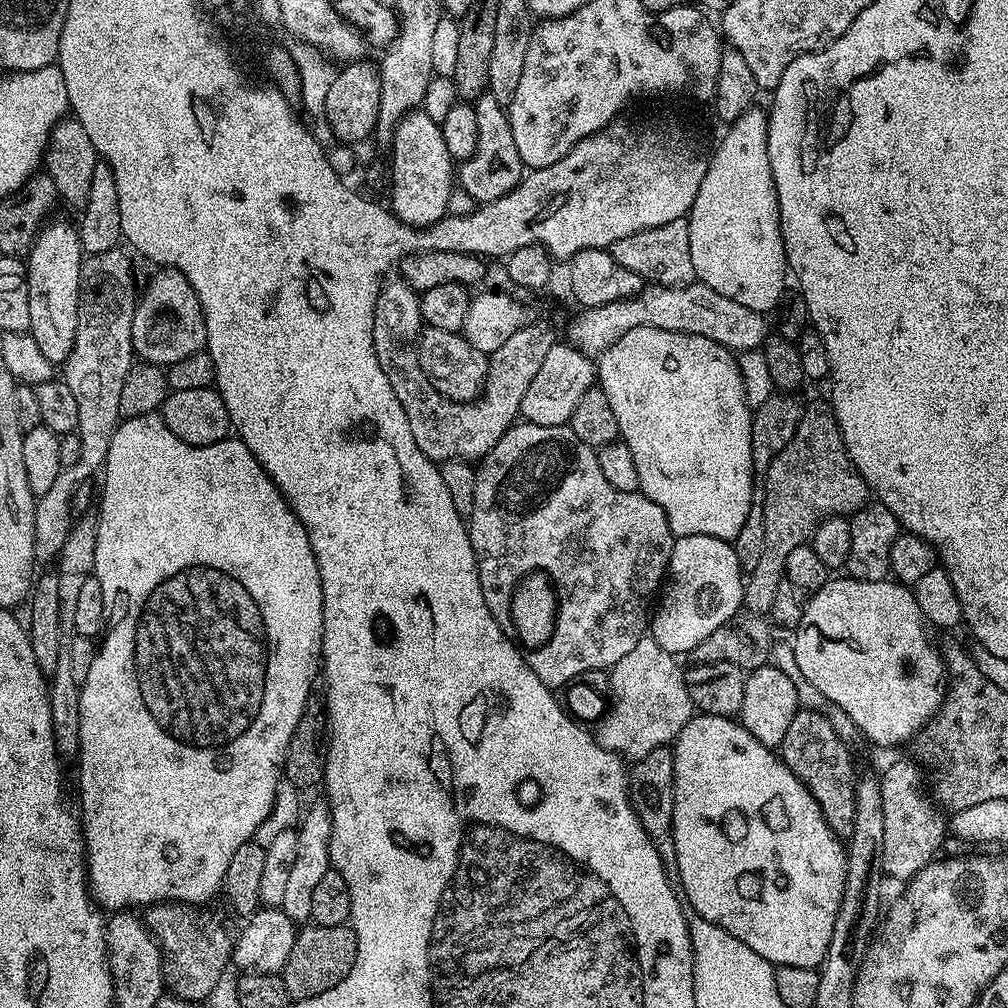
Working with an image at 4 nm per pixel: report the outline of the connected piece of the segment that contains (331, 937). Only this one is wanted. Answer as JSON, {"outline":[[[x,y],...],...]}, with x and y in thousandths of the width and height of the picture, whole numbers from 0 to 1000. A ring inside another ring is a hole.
{"outline":[[[303,918],[294,928],[292,940],[280,965],[287,989],[290,992],[303,992],[329,981],[347,964],[353,949],[354,928],[346,918]]]}

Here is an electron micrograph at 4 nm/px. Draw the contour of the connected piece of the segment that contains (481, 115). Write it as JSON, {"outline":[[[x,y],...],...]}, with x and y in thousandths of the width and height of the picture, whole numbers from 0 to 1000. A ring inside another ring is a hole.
{"outline":[[[480,90],[470,100],[474,113],[474,145],[470,145],[470,153],[466,157],[455,160],[454,187],[473,203],[485,202],[510,188],[520,178],[522,168],[514,153],[514,145],[510,141],[510,129],[506,129],[506,121],[501,106],[493,101],[490,93]]]}

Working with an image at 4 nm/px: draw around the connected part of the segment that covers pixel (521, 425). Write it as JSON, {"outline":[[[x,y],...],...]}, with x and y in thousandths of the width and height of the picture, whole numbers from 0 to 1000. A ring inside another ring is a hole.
{"outline":[[[513,419],[486,447],[482,449],[478,459],[471,465],[472,481],[470,482],[469,508],[463,513],[464,533],[472,551],[474,573],[478,577],[478,593],[482,593],[482,601],[486,609],[498,621],[502,633],[511,637],[512,644],[520,650],[520,656],[538,673],[538,677],[546,684],[556,685],[568,678],[572,671],[583,665],[594,663],[606,665],[635,635],[640,634],[645,623],[645,604],[648,592],[652,590],[657,576],[663,566],[663,555],[667,552],[665,518],[661,518],[661,510],[653,498],[632,486],[618,488],[609,486],[605,478],[597,471],[597,462],[593,462],[592,445],[586,444],[563,421],[554,423],[534,423],[523,419]]]}

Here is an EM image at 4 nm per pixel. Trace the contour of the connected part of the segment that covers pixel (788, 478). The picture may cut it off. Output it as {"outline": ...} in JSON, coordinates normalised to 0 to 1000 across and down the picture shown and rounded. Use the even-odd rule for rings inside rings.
{"outline":[[[821,403],[803,404],[799,408],[798,414],[792,419],[792,427],[788,427],[788,435],[784,435],[784,438],[780,438],[780,446],[776,446],[776,450],[772,450],[772,454],[764,458],[762,467],[757,469],[756,476],[758,476],[756,507],[760,522],[760,550],[756,550],[752,562],[748,562],[748,565],[741,568],[737,602],[743,607],[762,609],[768,601],[768,593],[772,589],[772,577],[776,577],[782,551],[792,546],[792,542],[805,537],[806,527],[814,516],[821,512],[844,513],[845,509],[862,499],[863,485],[855,470],[841,453],[833,424],[829,422],[829,413]]]}

